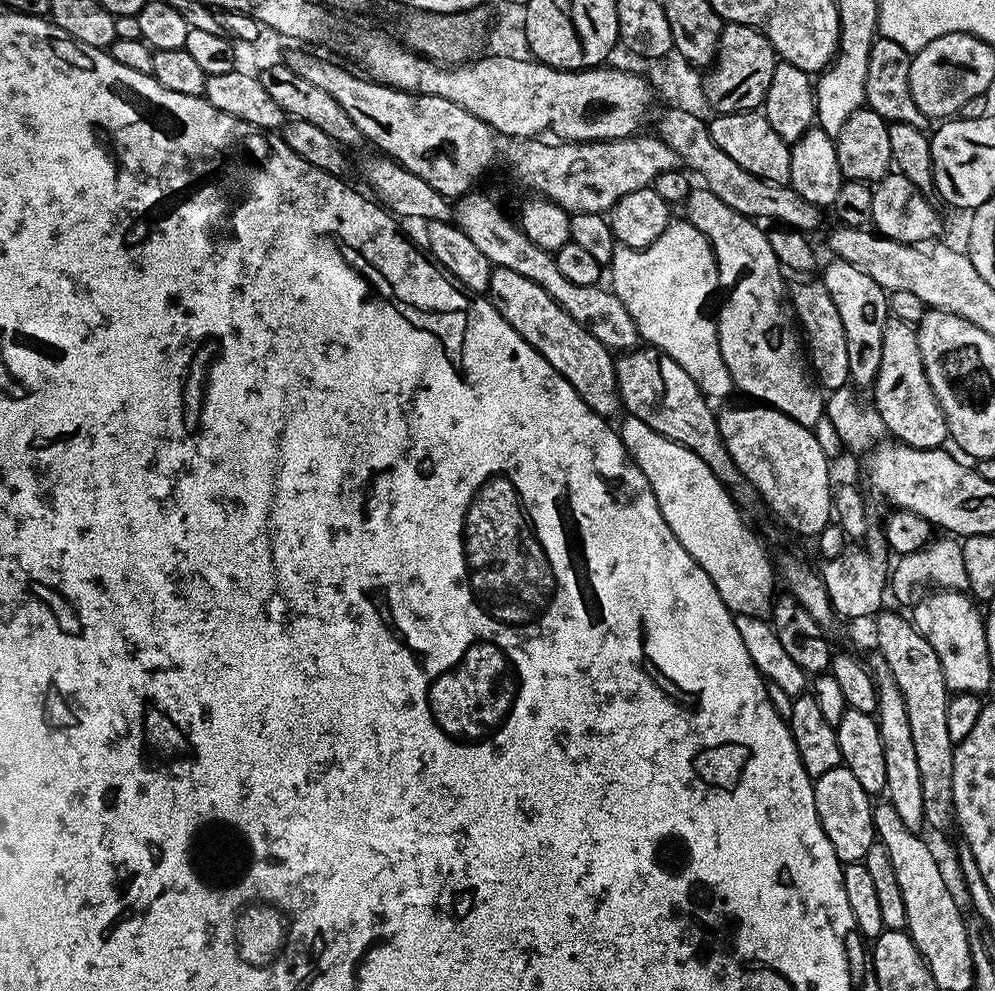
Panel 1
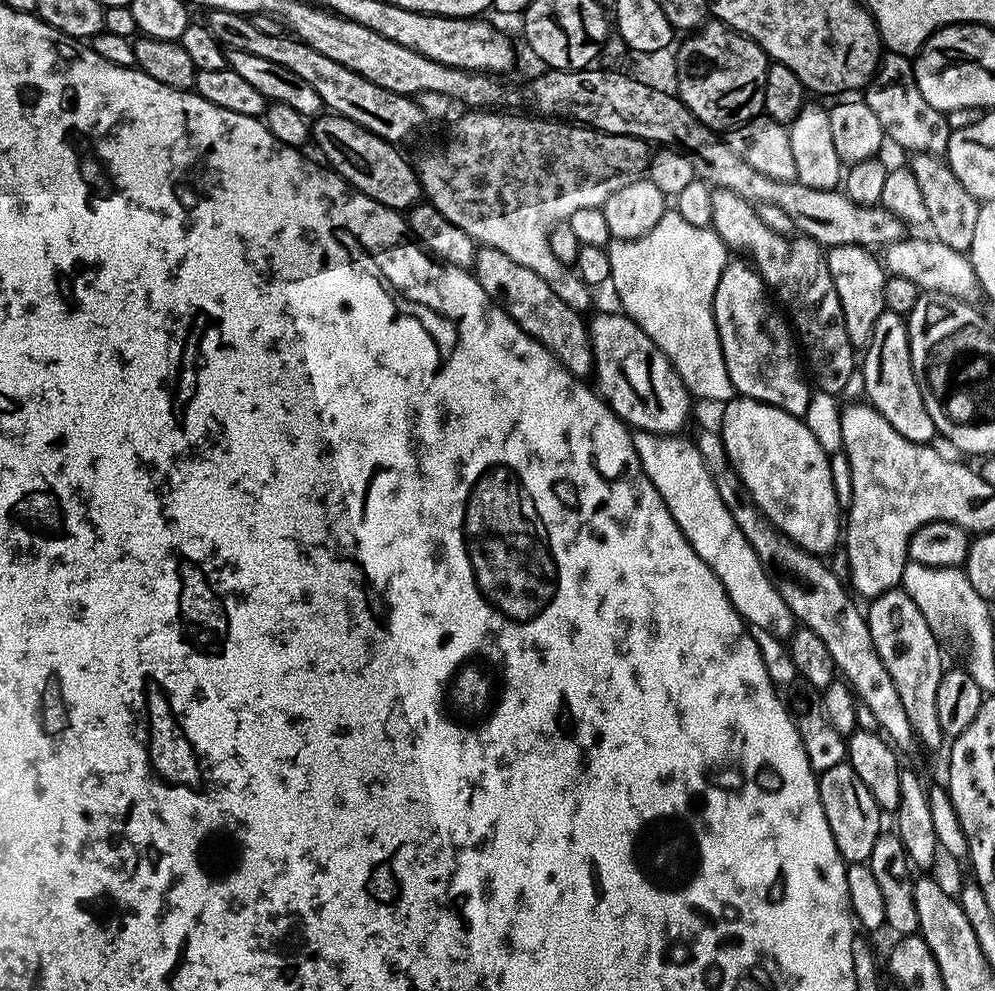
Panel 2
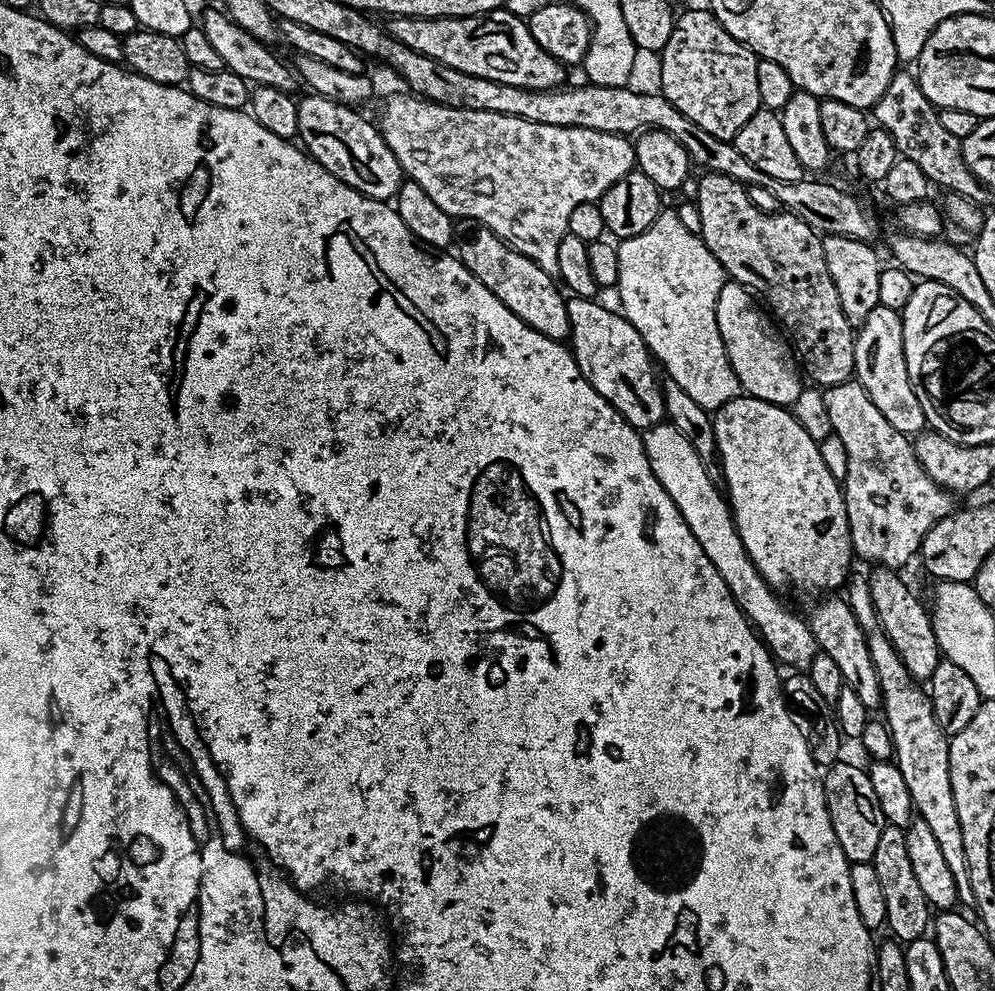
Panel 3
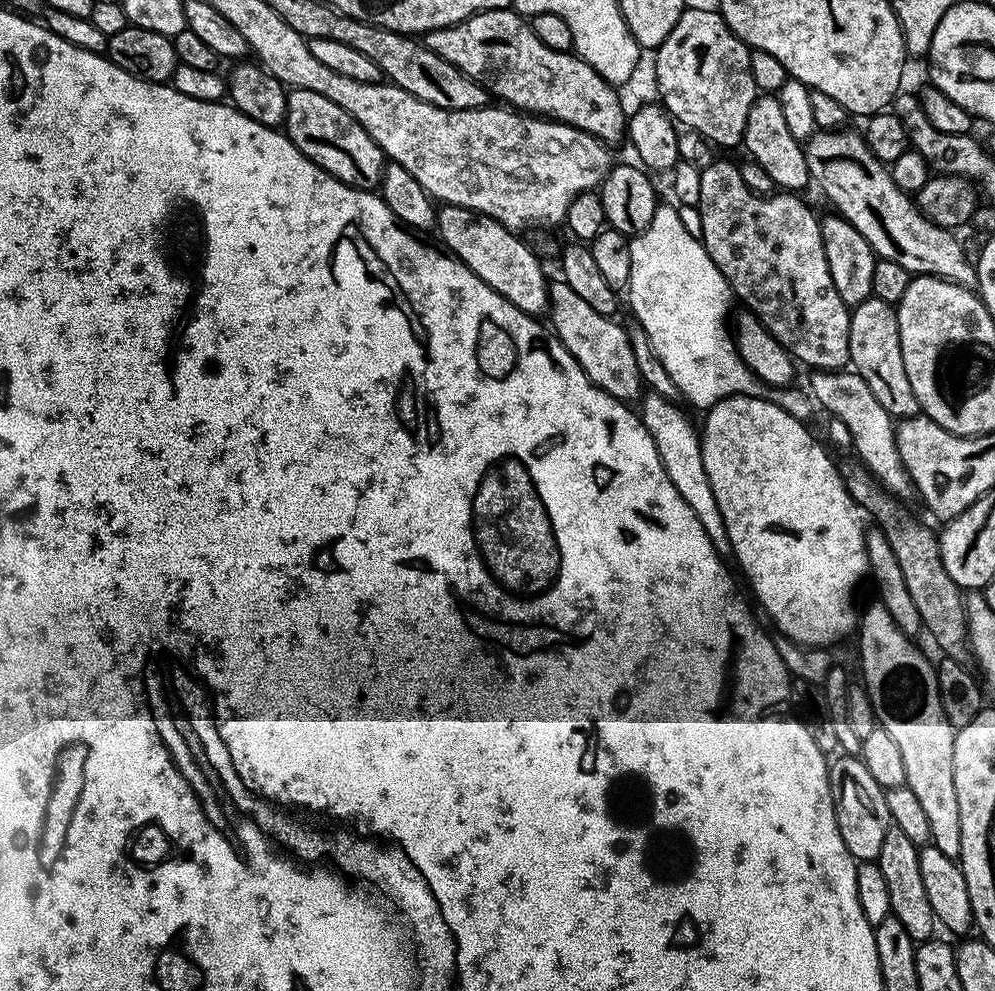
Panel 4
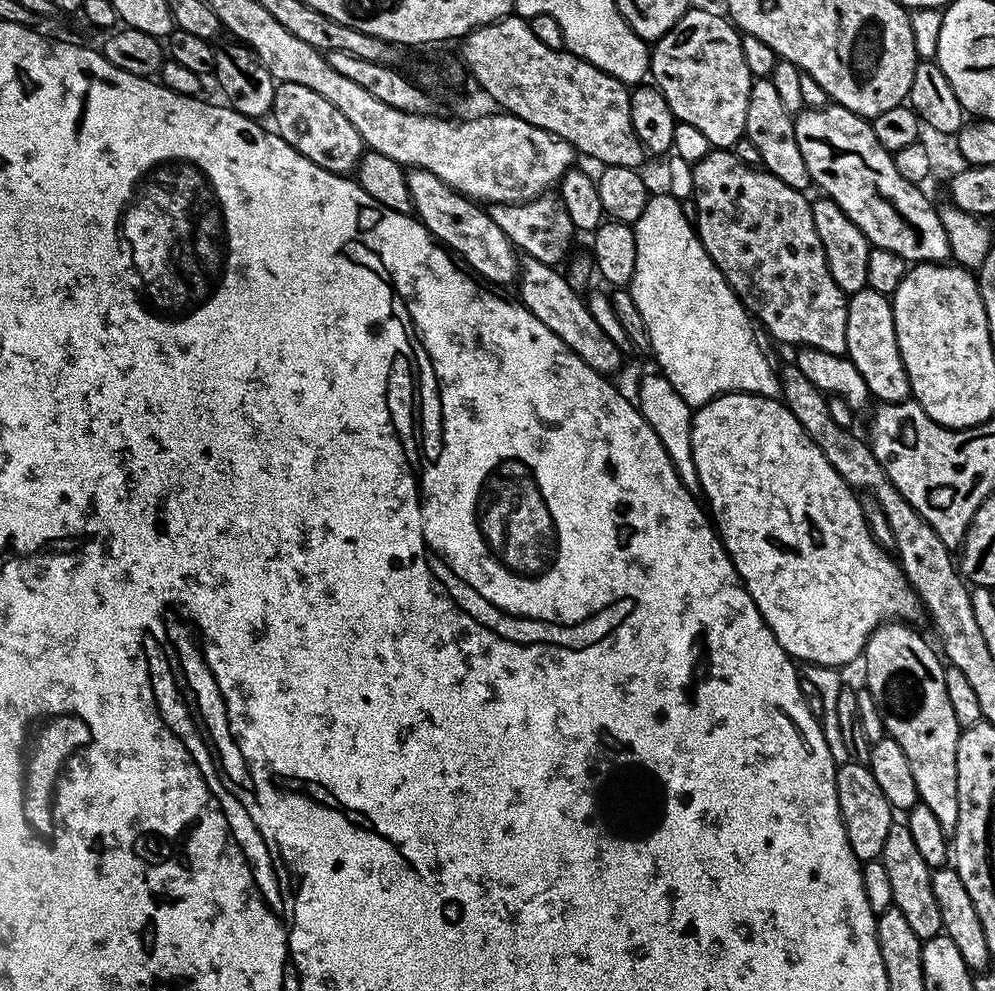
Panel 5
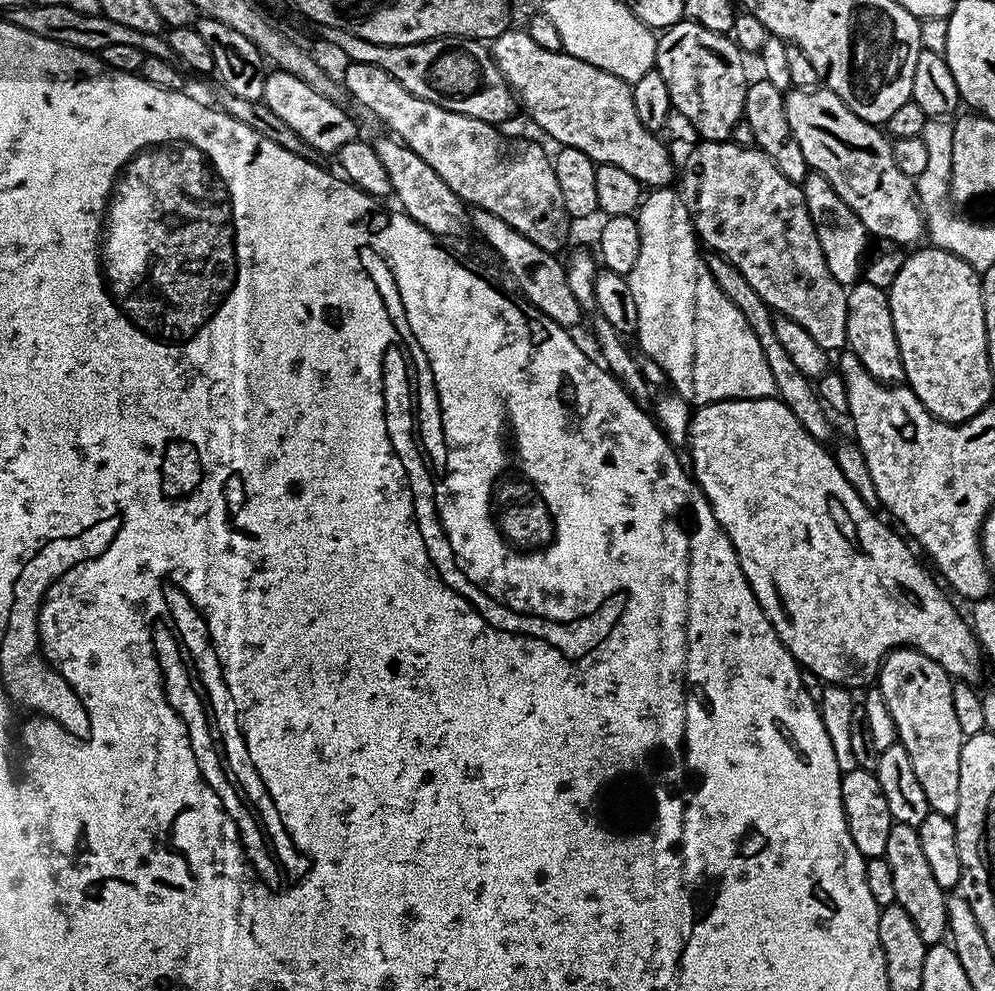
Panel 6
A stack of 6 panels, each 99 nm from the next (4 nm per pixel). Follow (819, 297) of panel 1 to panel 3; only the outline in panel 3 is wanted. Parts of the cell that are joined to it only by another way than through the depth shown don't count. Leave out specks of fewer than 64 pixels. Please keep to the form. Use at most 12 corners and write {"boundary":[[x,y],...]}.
{"boundary":[[704,172],[698,235],[813,385],[853,379],[821,233]]}

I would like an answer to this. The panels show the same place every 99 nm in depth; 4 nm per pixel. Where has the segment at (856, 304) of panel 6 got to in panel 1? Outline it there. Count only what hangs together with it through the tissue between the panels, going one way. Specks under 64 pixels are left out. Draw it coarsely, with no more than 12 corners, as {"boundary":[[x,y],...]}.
{"boundary":[[913,325],[882,334],[876,413],[895,439],[938,448],[948,423]]}

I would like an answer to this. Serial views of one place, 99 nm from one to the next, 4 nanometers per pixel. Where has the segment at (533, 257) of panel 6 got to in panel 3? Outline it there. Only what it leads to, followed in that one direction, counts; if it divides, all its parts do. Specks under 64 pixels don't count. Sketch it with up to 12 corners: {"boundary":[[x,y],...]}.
{"boundary":[[567,301],[572,356],[637,430],[665,419],[654,357],[619,311]]}

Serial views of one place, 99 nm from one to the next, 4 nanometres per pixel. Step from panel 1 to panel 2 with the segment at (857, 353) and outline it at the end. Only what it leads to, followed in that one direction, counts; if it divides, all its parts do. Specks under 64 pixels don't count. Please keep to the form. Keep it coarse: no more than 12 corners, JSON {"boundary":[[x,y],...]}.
{"boundary":[[859,244],[827,249],[853,349],[886,311],[886,269]]}

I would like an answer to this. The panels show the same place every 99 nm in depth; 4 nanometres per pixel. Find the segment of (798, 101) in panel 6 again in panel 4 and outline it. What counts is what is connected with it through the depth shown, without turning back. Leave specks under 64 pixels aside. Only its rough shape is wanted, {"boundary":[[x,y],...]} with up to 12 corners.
{"boundary":[[817,130],[806,166],[879,259],[972,288],[976,266],[859,131]]}

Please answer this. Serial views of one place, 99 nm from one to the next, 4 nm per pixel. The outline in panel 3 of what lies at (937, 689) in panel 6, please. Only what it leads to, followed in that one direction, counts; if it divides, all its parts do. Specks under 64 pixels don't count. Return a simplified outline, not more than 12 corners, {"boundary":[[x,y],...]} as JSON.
{"boundary":[[868,578],[846,599],[868,638],[894,762],[934,830],[959,903],[975,905],[949,737],[879,628]]}

